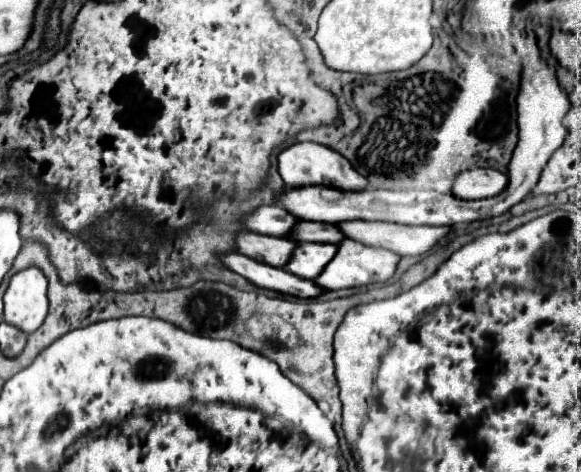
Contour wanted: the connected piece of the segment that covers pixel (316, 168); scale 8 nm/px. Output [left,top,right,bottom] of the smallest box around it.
[278,143,368,191]

